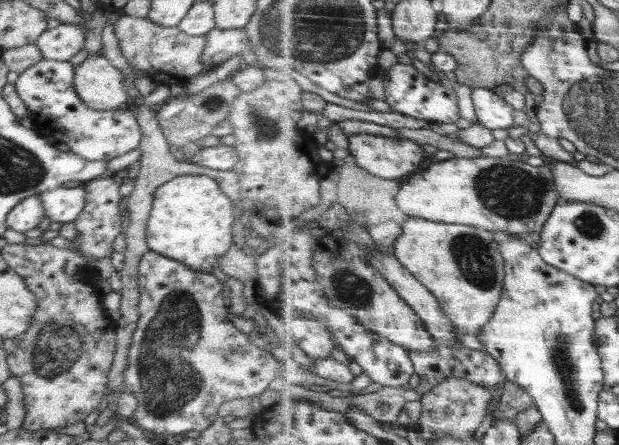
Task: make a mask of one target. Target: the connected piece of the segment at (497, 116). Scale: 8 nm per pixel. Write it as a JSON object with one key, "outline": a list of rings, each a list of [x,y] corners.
{"outline":[[[476,88],[472,97],[479,121],[490,129],[508,129],[515,125],[517,110],[493,89]]]}

